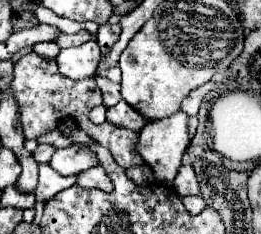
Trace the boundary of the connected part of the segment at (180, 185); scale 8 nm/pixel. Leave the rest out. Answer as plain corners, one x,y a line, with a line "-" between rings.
181,165
177,171
177,177
173,181
175,191
183,197
183,195
199,195
199,183
195,179
195,171
191,165

